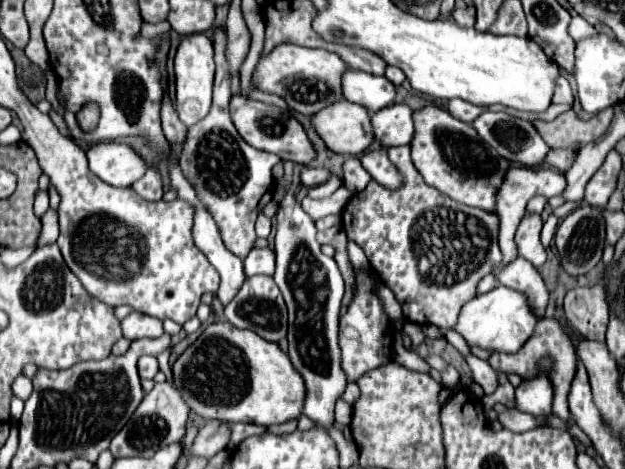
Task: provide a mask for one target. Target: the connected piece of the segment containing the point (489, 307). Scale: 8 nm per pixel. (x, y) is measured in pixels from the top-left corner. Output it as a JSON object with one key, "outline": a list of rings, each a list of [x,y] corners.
{"outline":[[[498,285],[496,289],[484,295],[476,295],[472,301],[468,301],[462,307],[454,329],[468,341],[468,345],[480,345],[490,351],[516,353],[528,341],[528,337],[532,337],[536,323],[538,315],[530,305],[528,295]]]}

